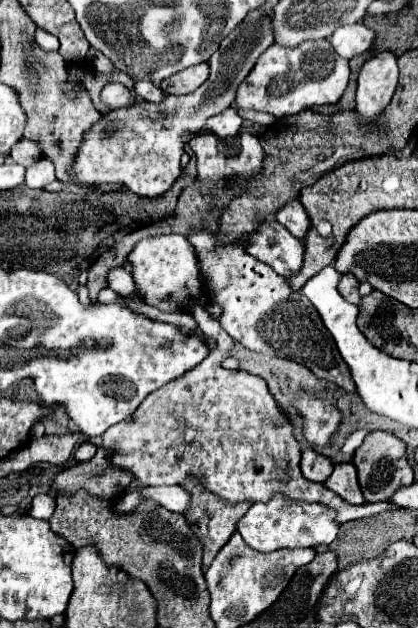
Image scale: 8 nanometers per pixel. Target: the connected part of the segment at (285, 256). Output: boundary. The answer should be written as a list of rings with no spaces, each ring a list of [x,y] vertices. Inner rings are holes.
[[[261,221],[245,241],[245,251],[287,279],[301,269],[305,247],[301,239],[281,229],[277,221]]]

